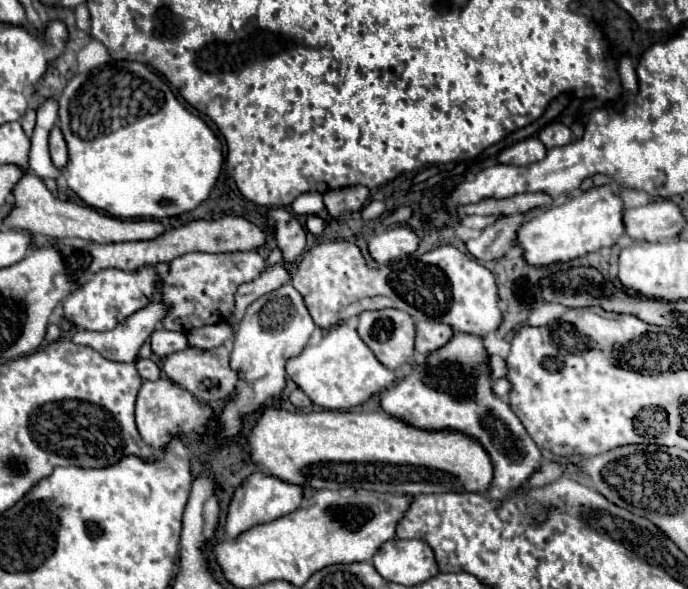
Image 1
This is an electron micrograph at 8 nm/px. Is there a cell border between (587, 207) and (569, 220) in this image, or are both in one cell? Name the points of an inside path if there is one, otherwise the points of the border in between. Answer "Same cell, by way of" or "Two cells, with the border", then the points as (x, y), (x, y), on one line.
Same cell, by way of (573, 207)

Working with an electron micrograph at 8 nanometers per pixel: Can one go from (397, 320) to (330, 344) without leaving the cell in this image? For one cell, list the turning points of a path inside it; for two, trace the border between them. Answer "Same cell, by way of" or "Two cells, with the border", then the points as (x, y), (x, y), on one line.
Two cells, with the border (354, 326), (359, 337), (373, 351), (375, 357), (385, 367), (397, 371)

